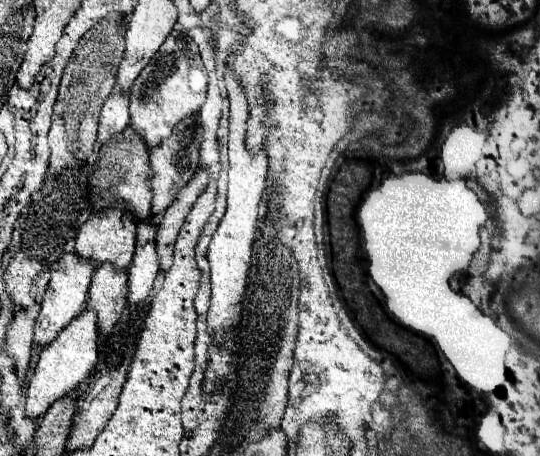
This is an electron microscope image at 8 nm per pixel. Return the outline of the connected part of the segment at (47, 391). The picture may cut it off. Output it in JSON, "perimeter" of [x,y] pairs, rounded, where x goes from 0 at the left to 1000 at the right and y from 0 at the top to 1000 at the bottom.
{"perimeter":[[[150,682],[91,757],[91,765],[80,765],[72,774],[69,805],[50,840],[50,879],[46,879],[46,906],[54,919],[76,919],[87,897],[117,875],[128,871],[165,822],[172,818],[180,800],[180,695],[176,686]]]}

